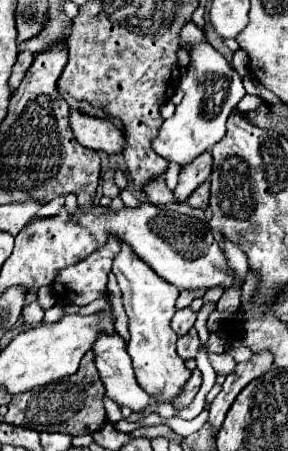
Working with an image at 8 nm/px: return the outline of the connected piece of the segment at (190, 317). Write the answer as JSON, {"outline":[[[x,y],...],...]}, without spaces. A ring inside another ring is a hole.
{"outline":[[[185,307],[183,311],[177,311],[173,321],[171,321],[171,327],[177,335],[183,335],[187,333],[193,325],[195,325],[195,319],[197,319],[197,313],[193,313],[189,307]]]}

